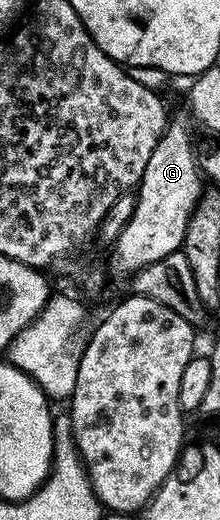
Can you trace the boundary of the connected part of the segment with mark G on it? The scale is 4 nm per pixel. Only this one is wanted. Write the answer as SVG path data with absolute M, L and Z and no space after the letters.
M167 123L166 133L160 138L156 150L152 150L152 158L148 158L148 166L136 185L136 210L132 210L128 226L124 226L112 245L115 266L122 272L133 274L179 251L188 230L190 215L203 190L204 180L200 175L196 148L194 152L194 144L190 141L189 126Z

